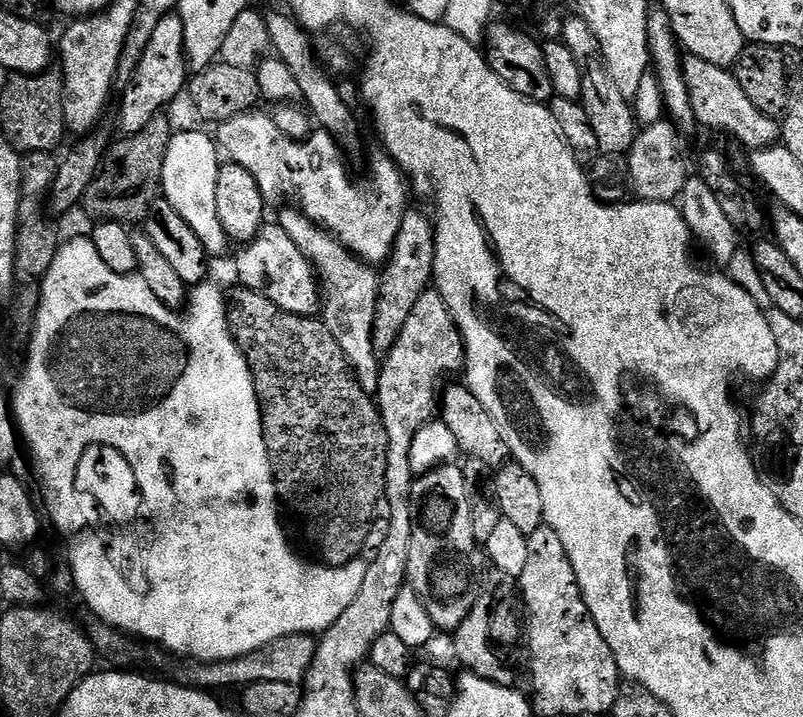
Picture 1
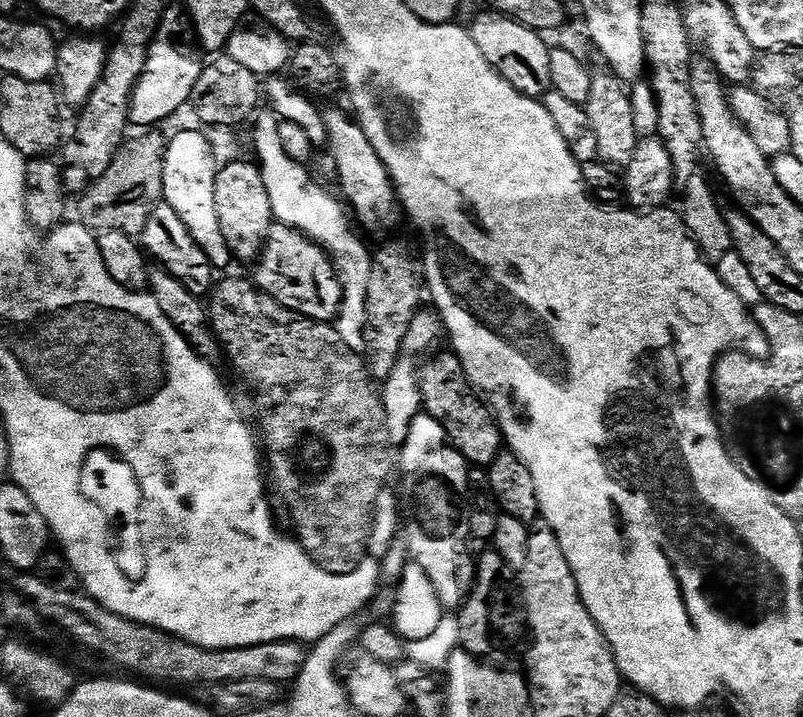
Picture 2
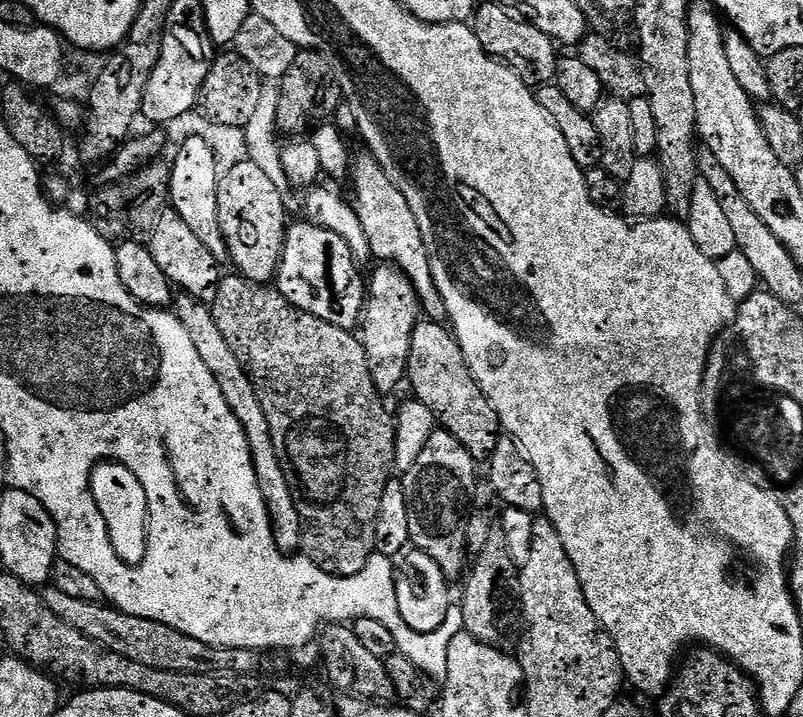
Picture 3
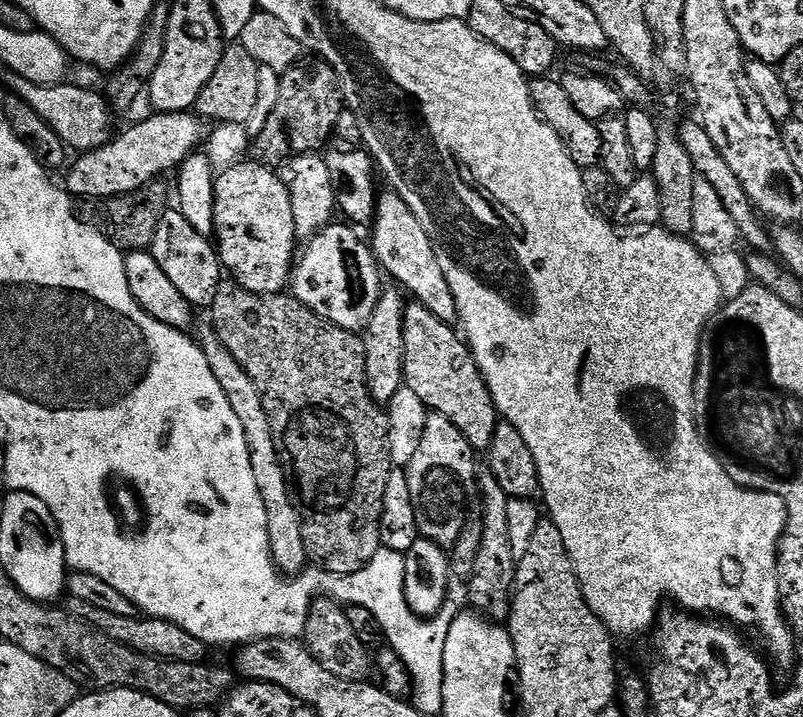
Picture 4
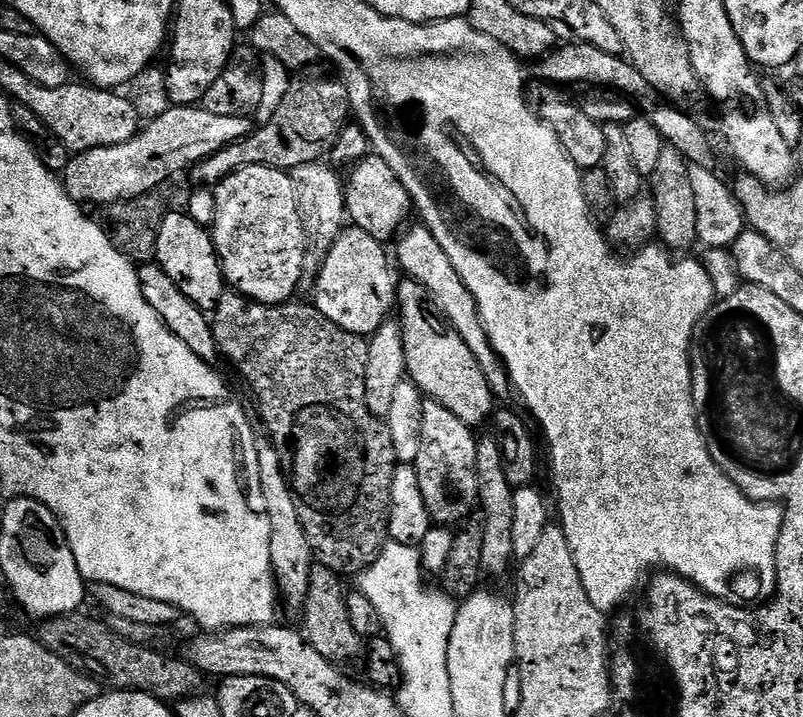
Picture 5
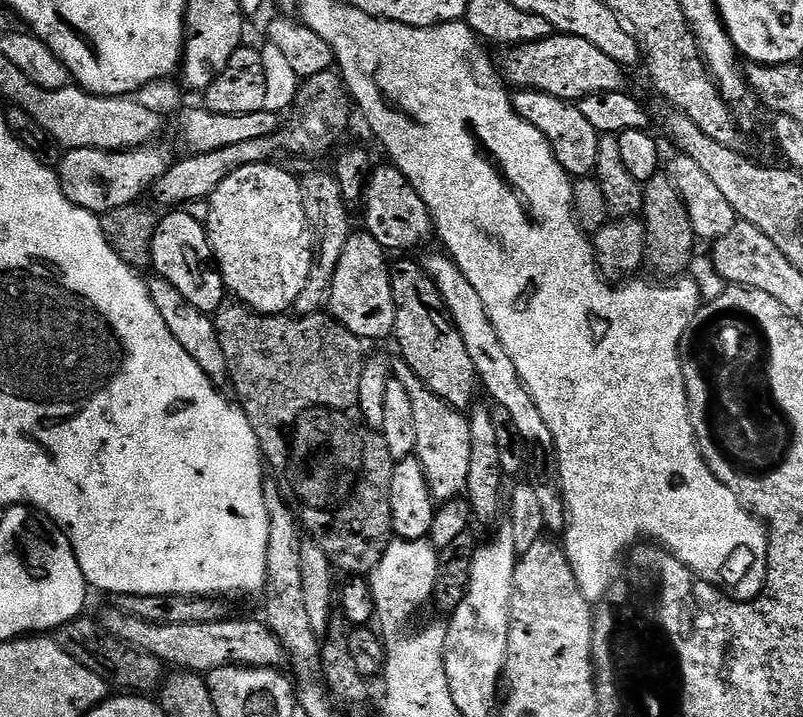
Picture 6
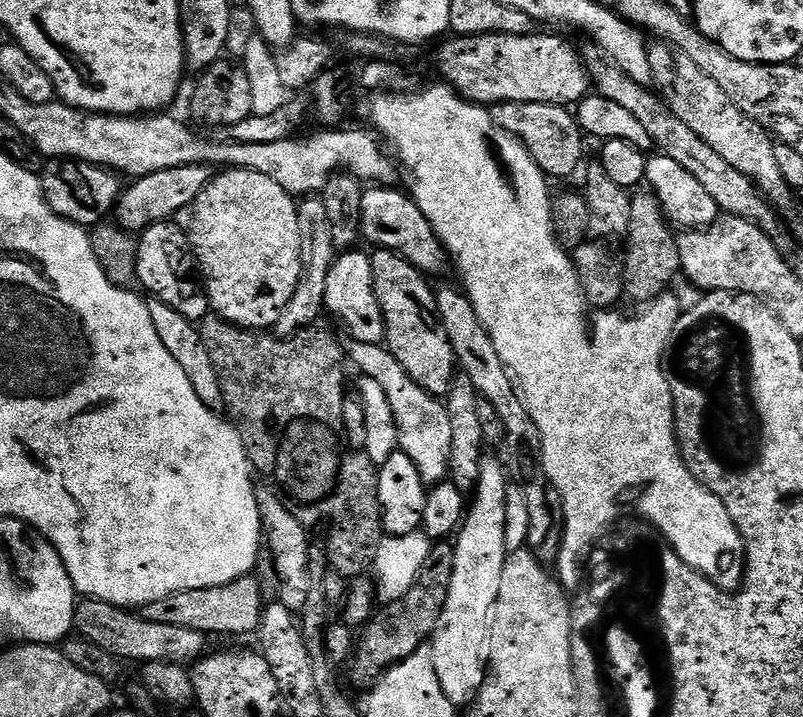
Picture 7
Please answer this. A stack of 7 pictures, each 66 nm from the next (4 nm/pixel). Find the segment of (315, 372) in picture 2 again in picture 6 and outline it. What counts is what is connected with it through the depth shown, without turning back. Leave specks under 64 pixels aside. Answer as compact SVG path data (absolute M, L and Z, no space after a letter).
M240 304L223 305L214 314L213 324L215 333L218 334L218 344L222 349L225 363L225 373L228 378L232 378L232 386L236 392L234 395L235 403L246 414L250 426L260 443L260 451L267 467L274 475L275 483L280 485L280 491L285 500L289 501L291 507L295 509L297 521L305 533L308 532L311 543L316 544L333 561L335 567L344 570L343 573L349 575L369 575L381 561L388 543L393 535L392 530L392 511L388 495L390 494L390 482L392 481L392 470L394 461L390 450L386 446L383 435L379 431L369 428L363 424L361 406L358 402L358 389L361 386L362 370L366 363L364 356L365 343L358 339L352 331L346 330L331 315L319 312L315 314L293 316L281 314L278 316L263 316L254 313Z

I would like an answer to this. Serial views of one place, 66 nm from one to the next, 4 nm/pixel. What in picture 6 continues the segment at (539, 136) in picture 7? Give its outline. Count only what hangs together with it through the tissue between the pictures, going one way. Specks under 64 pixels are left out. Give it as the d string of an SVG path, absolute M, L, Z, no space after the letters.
M533 88L513 91L511 98L512 111L544 135L546 142L552 147L554 158L558 158L569 176L588 178L595 173L601 133L590 126L590 121L583 116L579 103L554 98L550 94L536 92Z

